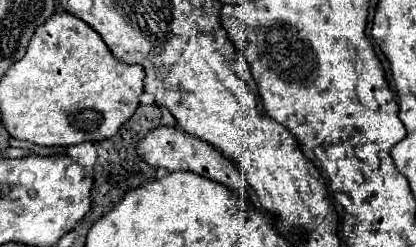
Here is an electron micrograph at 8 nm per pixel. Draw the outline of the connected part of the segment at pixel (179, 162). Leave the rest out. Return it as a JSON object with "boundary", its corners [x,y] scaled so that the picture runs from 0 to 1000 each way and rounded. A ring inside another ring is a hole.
{"boundary":[[[385,510],[385,518],[370,518],[365,534],[351,543],[346,567],[337,567],[337,632],[375,672],[375,680],[399,680],[404,696],[433,696],[433,688],[452,688],[452,696],[471,696],[481,713],[495,713],[495,721],[510,721],[538,753],[553,753],[558,769],[577,769],[582,761],[582,794],[587,802],[601,802],[601,769],[596,769],[596,745],[587,737],[587,713],[577,704],[572,672],[553,648],[543,648],[510,583],[433,526],[428,510]]]}

